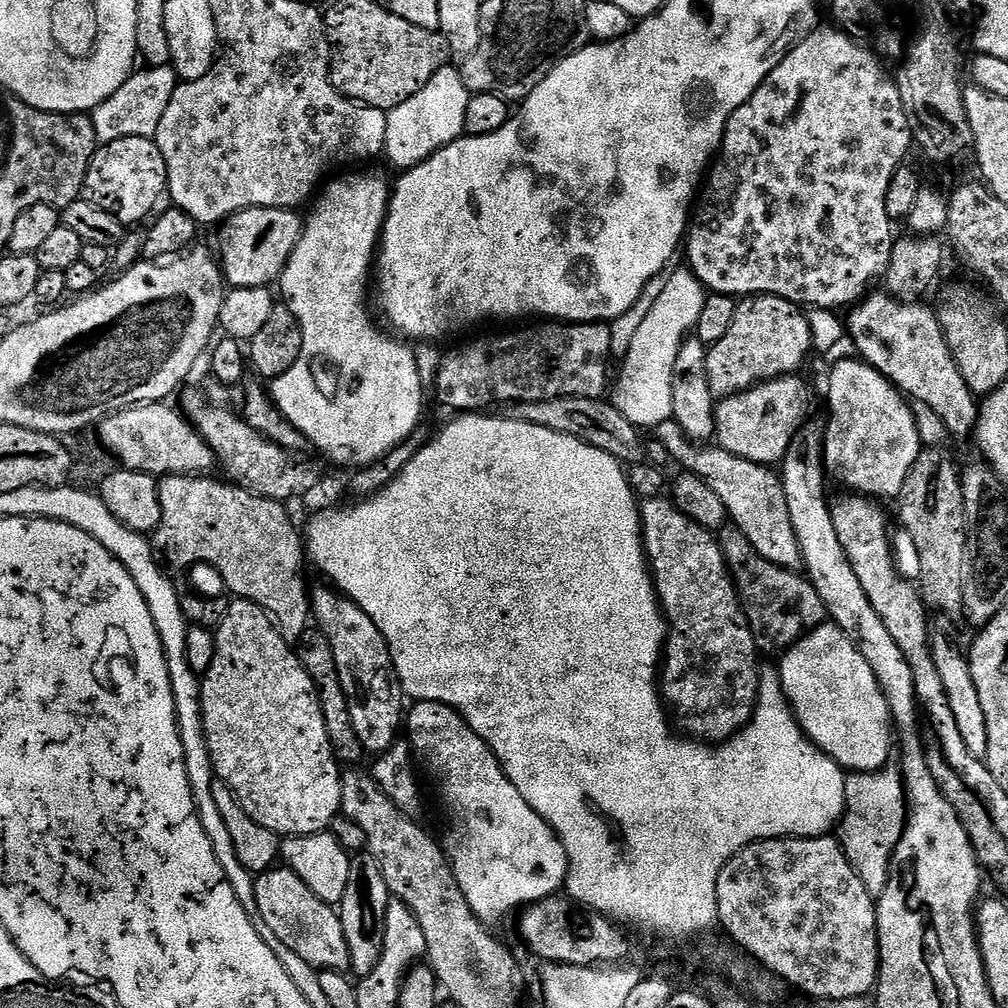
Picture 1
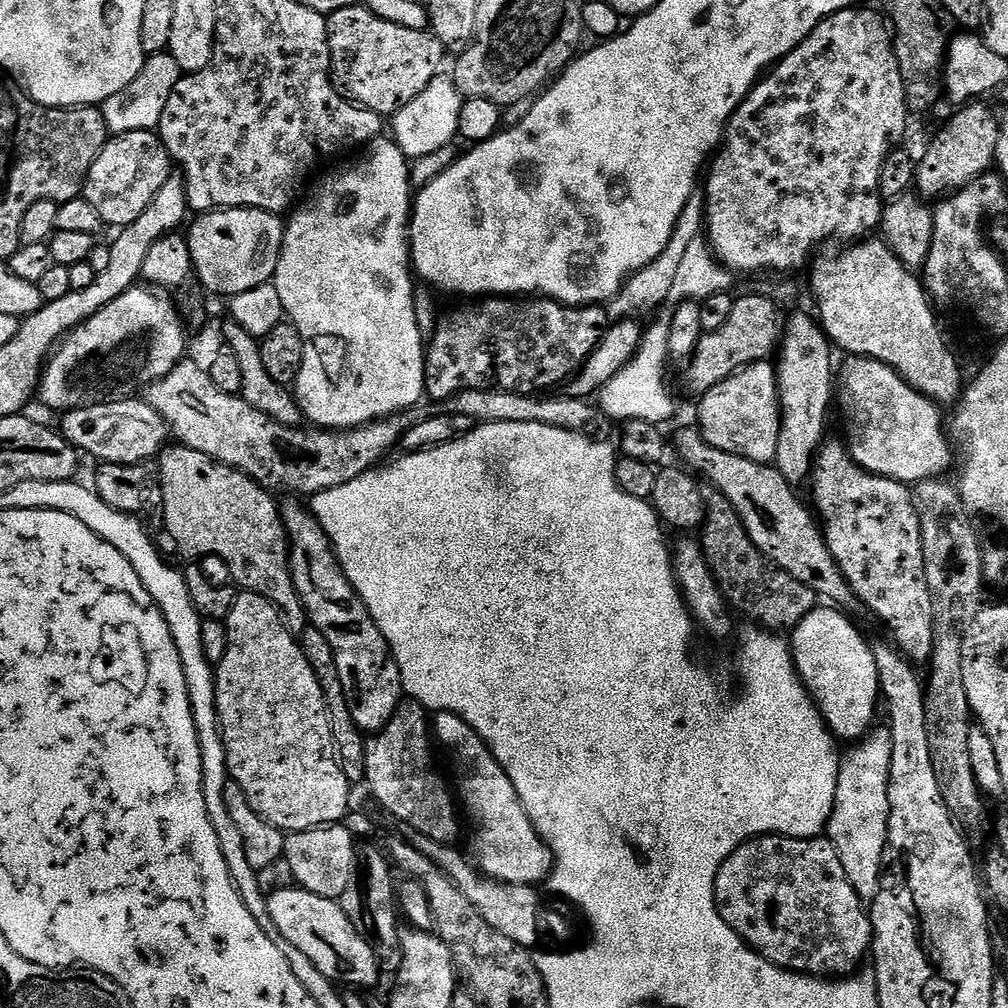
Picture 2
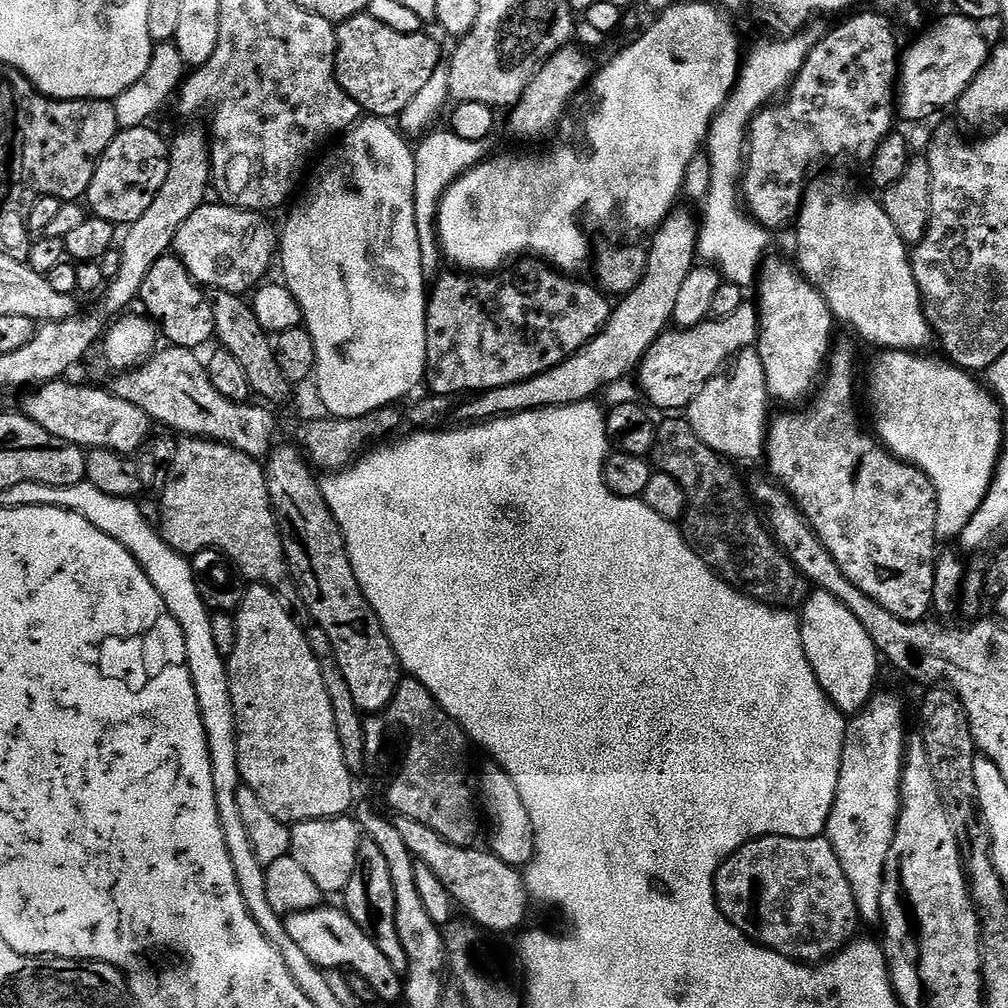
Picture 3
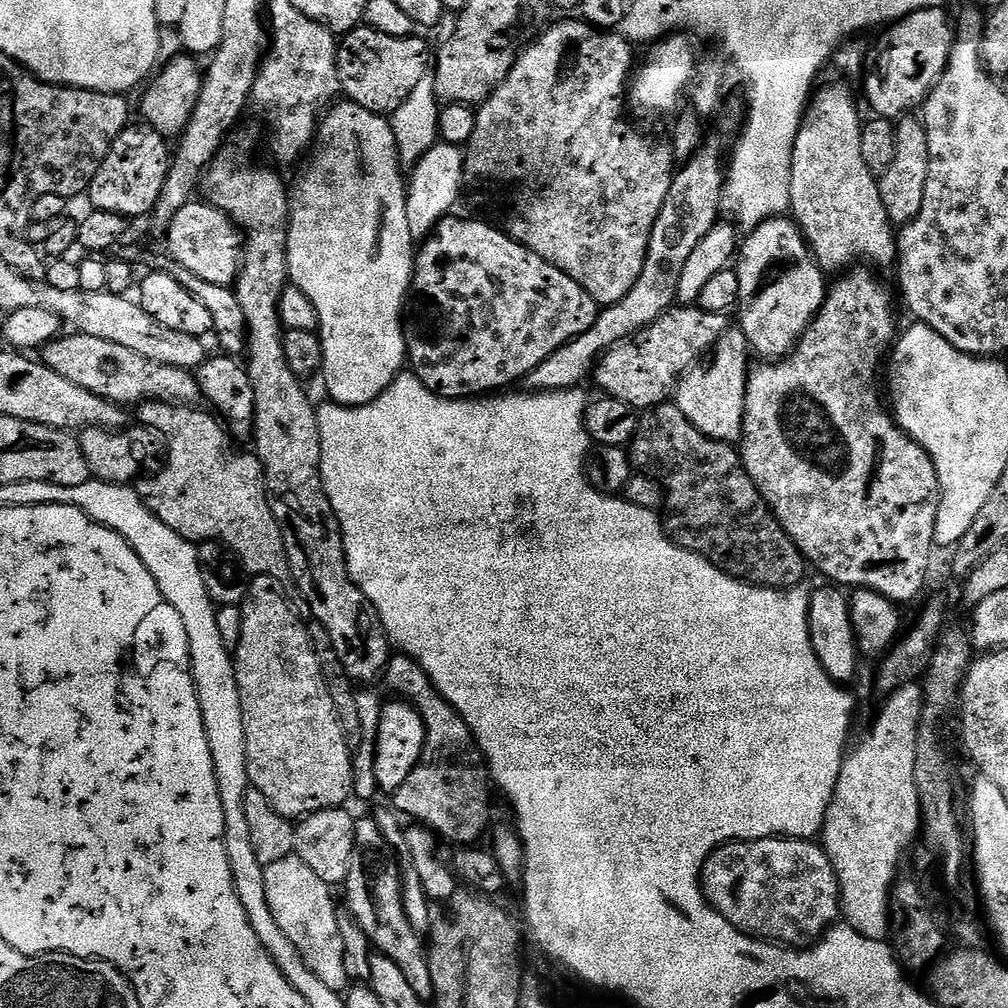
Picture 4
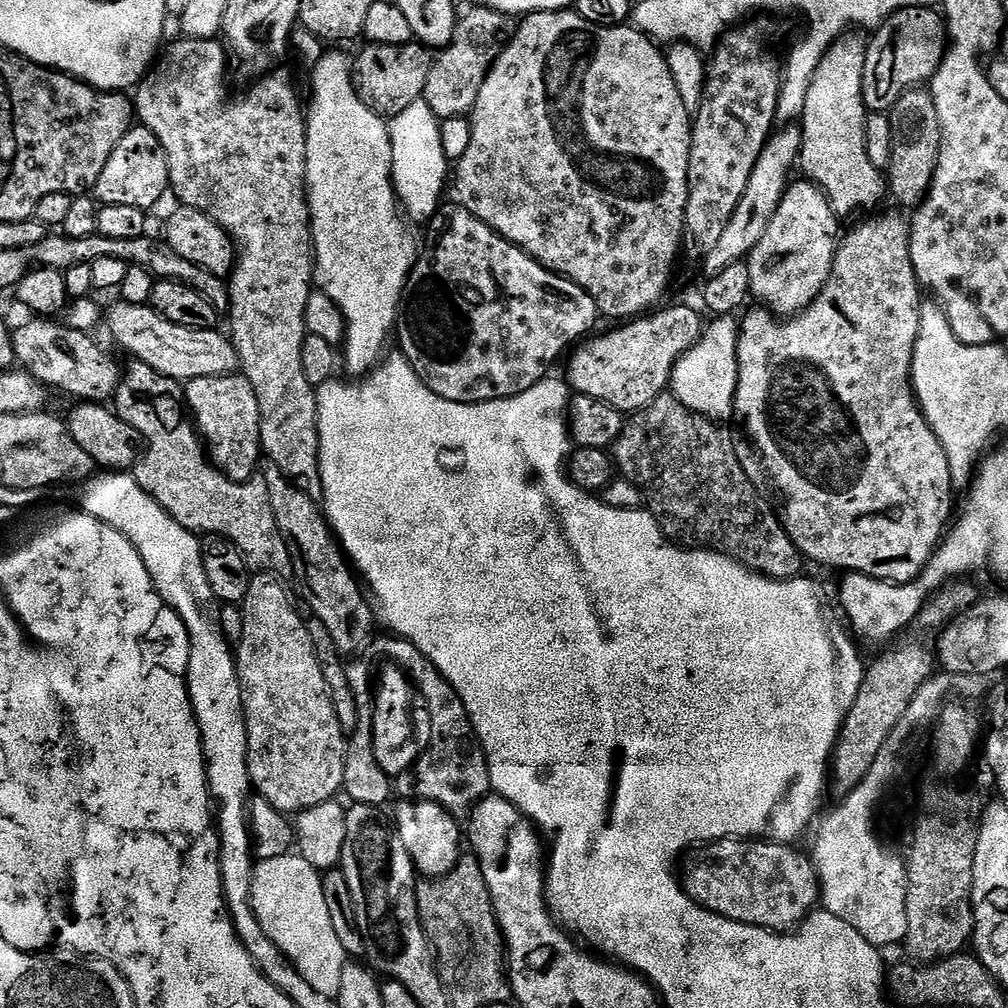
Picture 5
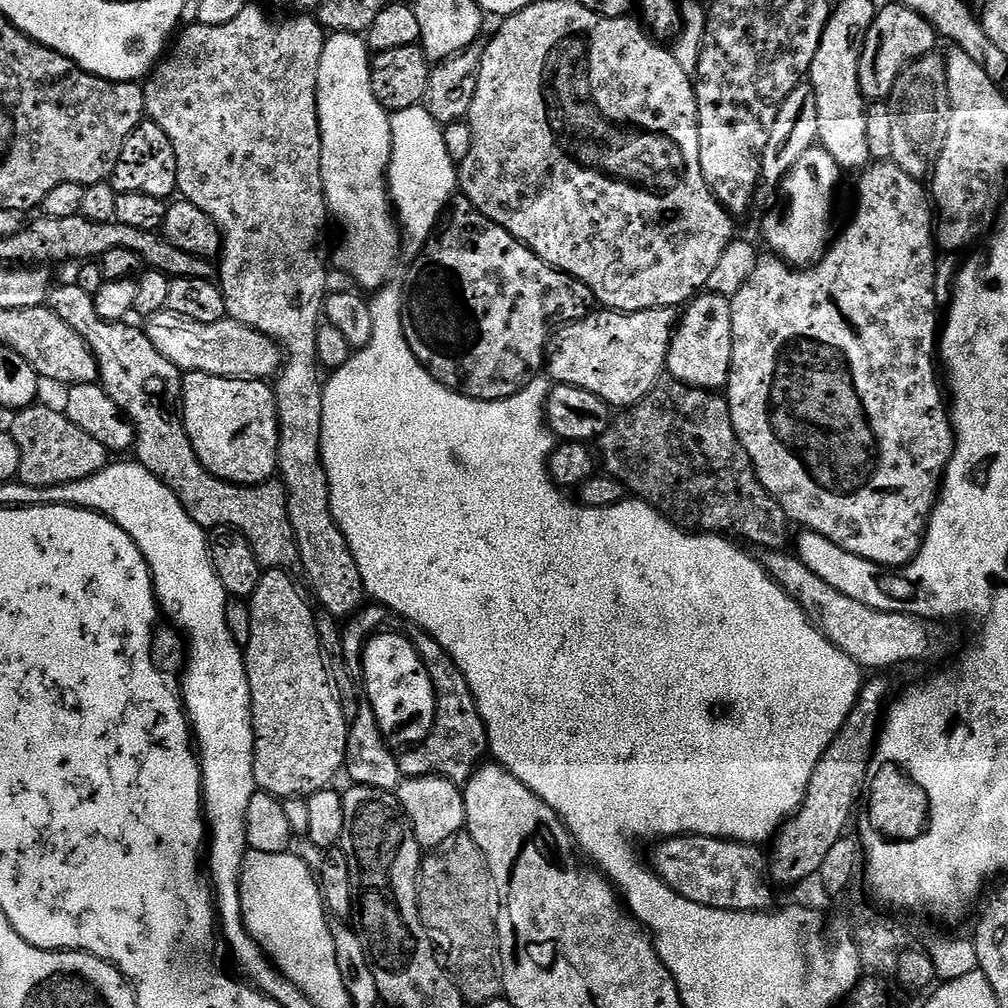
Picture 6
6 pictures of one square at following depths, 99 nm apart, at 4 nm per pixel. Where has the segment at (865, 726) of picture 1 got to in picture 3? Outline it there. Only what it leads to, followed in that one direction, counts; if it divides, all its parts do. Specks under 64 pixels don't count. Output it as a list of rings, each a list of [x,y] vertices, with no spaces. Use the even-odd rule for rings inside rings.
[[[819,590],[813,591],[804,601],[798,619],[806,658],[822,690],[839,712],[859,712],[877,691],[876,671],[882,665],[870,634],[866,634],[866,626],[862,626],[862,622],[834,598],[834,594]]]

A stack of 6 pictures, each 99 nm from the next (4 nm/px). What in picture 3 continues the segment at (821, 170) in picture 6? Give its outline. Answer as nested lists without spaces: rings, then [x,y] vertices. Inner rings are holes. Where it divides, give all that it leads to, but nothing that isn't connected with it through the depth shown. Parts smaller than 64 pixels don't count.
[[[765,259],[758,277],[760,339],[758,351],[766,370],[769,397],[780,406],[796,406],[813,395],[833,347],[832,311],[795,263]],[[804,396],[804,397],[803,397]],[[802,399],[800,402],[799,400]],[[797,403],[797,404],[796,404]]]

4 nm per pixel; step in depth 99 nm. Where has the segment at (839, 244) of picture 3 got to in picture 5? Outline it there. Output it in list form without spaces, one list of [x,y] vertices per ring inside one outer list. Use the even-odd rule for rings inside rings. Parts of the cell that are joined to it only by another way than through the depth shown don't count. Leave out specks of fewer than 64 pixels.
[[[849,30],[841,34],[826,50],[822,62],[818,62],[818,70],[814,70],[814,78],[810,82],[810,90],[806,90],[806,106],[802,117],[802,146],[800,147],[799,167],[809,181],[815,184],[828,198],[837,217],[844,218],[859,208],[872,208],[883,196],[886,196],[886,176],[881,169],[870,162],[870,154],[866,154],[866,118],[868,109],[864,106],[864,71],[866,70],[866,54],[869,37],[860,30]]]

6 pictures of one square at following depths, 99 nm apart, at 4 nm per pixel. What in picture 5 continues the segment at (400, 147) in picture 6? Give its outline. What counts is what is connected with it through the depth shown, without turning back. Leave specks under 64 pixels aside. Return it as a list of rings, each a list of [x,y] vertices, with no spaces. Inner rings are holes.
[[[423,98],[416,100],[402,114],[391,117],[388,133],[392,143],[392,183],[399,203],[409,217],[431,221],[441,207],[444,179],[449,179],[450,162],[442,150],[441,121],[437,120]]]

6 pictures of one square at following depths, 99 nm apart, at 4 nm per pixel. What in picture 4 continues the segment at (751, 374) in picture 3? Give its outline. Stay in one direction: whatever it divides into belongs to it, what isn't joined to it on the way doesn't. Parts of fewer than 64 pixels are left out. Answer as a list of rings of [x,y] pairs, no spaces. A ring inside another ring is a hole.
[[[729,327],[724,337],[712,349],[707,363],[693,368],[681,380],[674,393],[674,403],[682,410],[682,414],[686,414],[686,418],[690,418],[690,422],[694,422],[694,426],[698,426],[698,430],[702,430],[702,434],[730,445],[735,445],[744,431],[750,371],[748,356],[750,357],[750,349],[746,334],[739,327]]]

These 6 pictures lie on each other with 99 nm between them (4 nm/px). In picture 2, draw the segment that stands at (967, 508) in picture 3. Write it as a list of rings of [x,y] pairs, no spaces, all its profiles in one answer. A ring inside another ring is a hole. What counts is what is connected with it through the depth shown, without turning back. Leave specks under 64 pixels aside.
[[[848,356],[845,364],[838,368],[838,408],[844,411],[844,420],[848,423],[848,440],[846,439],[846,447],[852,460],[858,466],[862,466],[867,472],[873,472],[876,476],[885,476],[891,480],[901,480],[903,484],[915,486],[922,480],[931,480],[940,478],[945,475],[944,471],[952,464],[952,447],[953,441],[950,439],[949,433],[946,431],[946,420],[940,417],[942,412],[941,405],[931,400],[929,396],[923,396],[918,390],[914,390],[914,386],[910,386],[906,381],[890,366],[886,366],[877,360],[871,360],[865,356]]]

